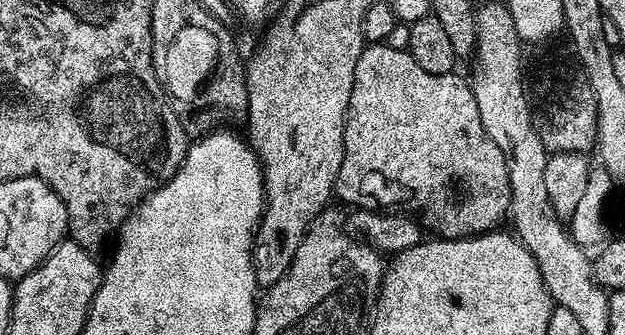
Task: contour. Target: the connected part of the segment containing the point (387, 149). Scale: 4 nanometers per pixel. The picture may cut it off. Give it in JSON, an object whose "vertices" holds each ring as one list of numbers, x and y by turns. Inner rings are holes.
{"vertices":[[386,43,369,44,358,59,358,67,354,67,354,87,350,91,350,107,348,118,344,124,344,158,338,171,336,188,337,198,341,197,351,207,359,207,369,211,407,211,418,215,425,226,433,229,433,234,444,239,453,237,475,237,478,233,491,233,497,228,500,220,509,216,512,208,512,192,510,191,510,175,506,167,506,159,502,151,498,151,498,143,486,135,482,127,482,115,478,115,478,103,472,94,472,85,456,77,455,72,434,75,430,71,422,71,418,63,408,54,407,49,395,49]]}

